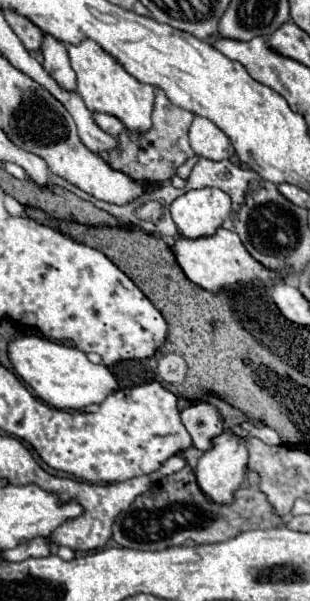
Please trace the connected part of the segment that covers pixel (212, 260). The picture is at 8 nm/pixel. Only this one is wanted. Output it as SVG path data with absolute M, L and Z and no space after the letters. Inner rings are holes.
M218 228L216 234L210 238L186 240L180 236L172 250L176 254L180 268L188 276L188 280L192 280L196 286L214 294L220 294L220 290L238 290L240 286L246 286L250 280L258 280L262 286L272 286L272 284L284 282L284 278L288 278L292 272L290 266L286 266L284 270L268 270L266 266L260 266L260 262L256 262L248 254L248 250L244 250L240 236L226 228Z

